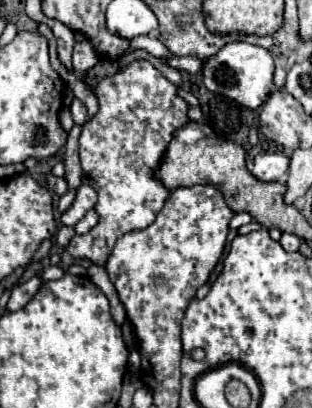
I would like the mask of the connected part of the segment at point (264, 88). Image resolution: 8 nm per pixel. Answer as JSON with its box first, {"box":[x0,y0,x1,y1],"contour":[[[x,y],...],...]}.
{"box":[202,42,274,110],"contour":[[[232,42],[232,44],[226,44],[216,56],[204,62],[202,76],[208,90],[228,96],[250,110],[256,110],[266,100],[266,94],[270,94],[272,90],[274,60],[272,60],[272,54],[262,46],[254,46],[248,42]]]}

